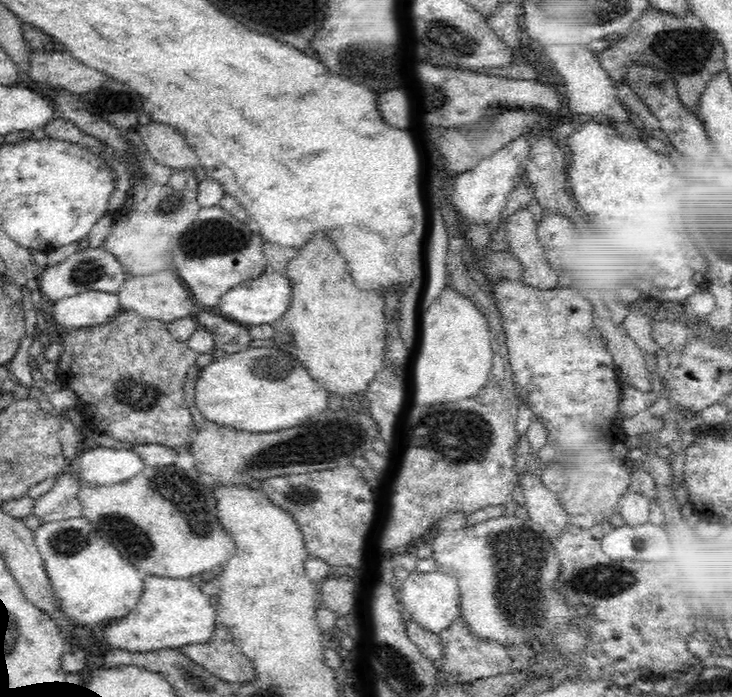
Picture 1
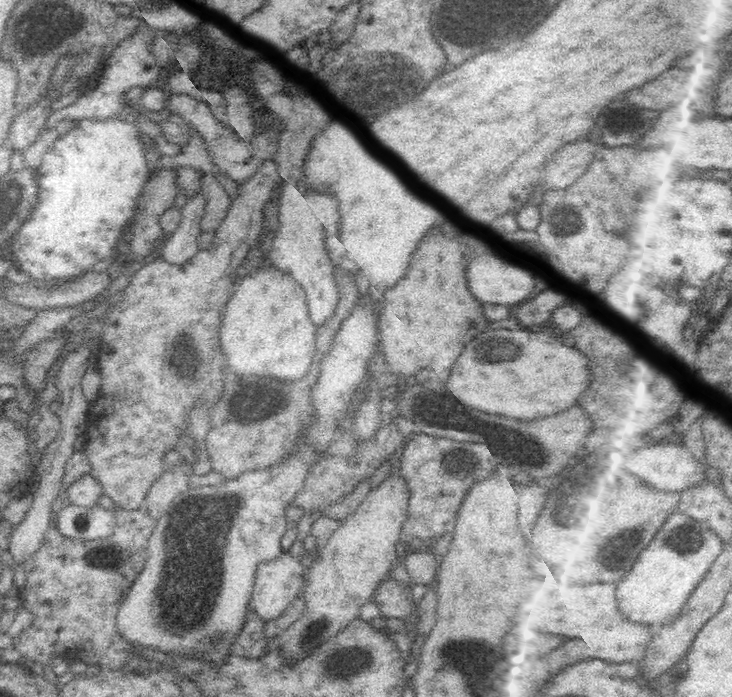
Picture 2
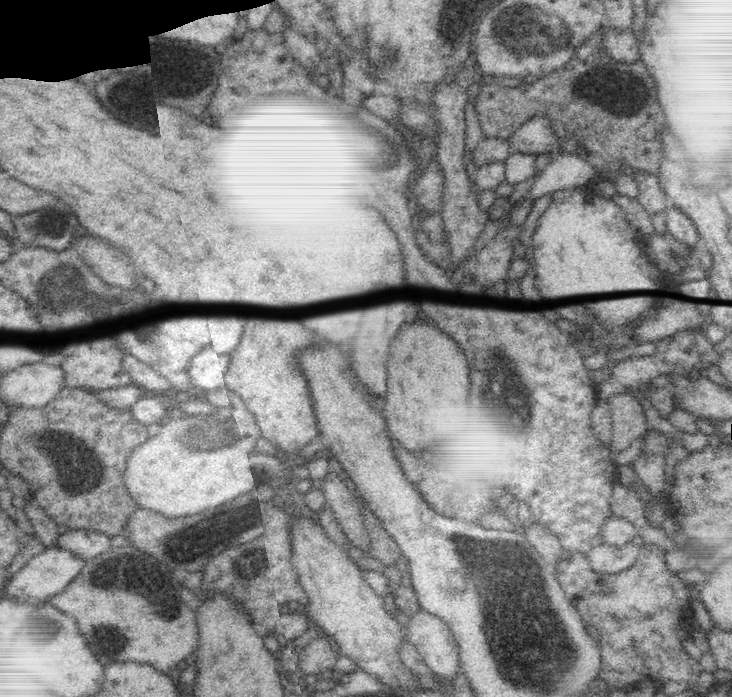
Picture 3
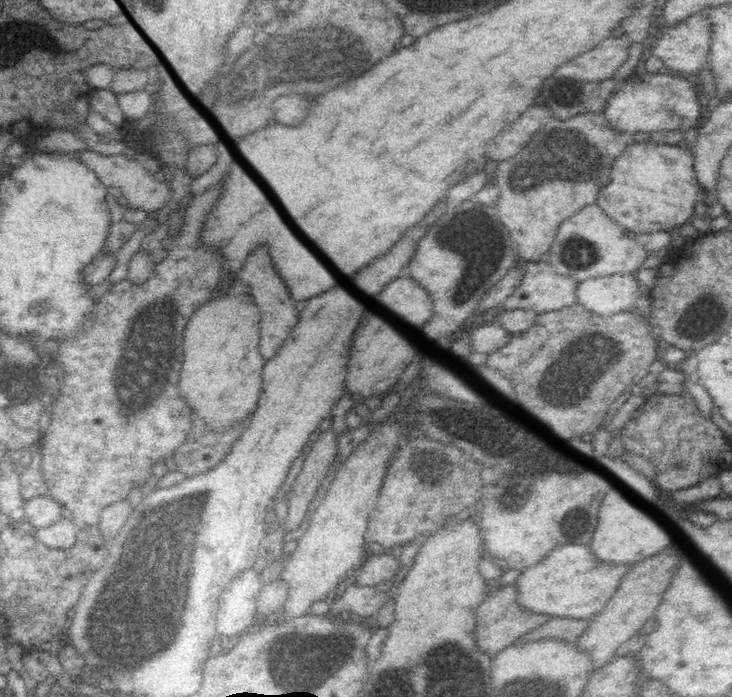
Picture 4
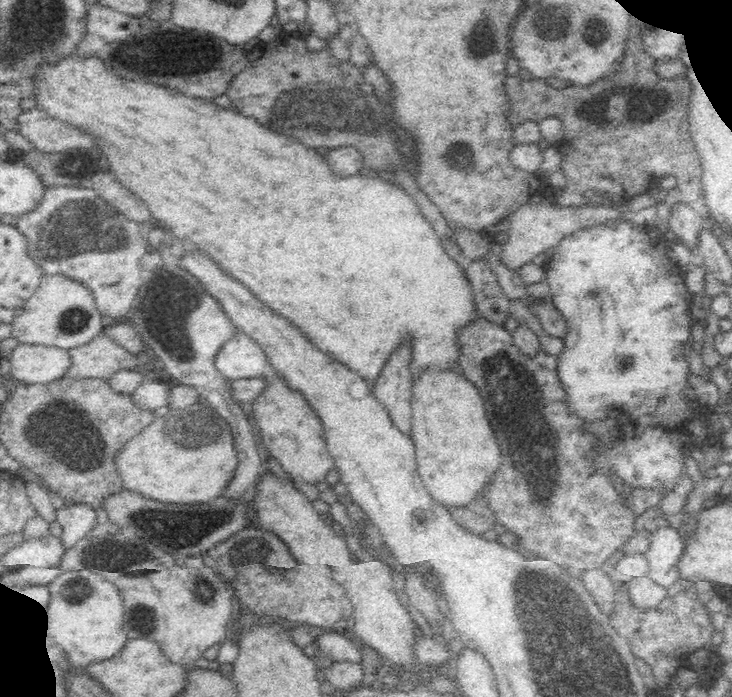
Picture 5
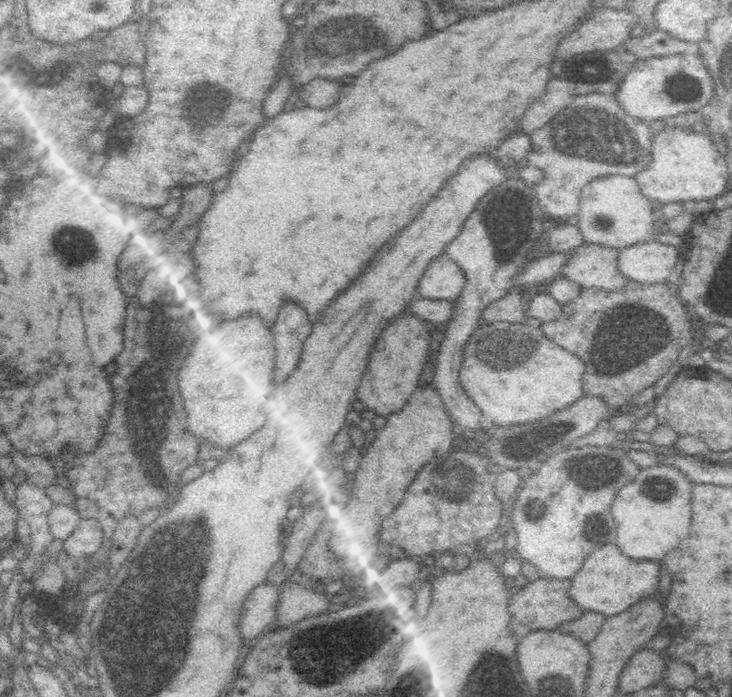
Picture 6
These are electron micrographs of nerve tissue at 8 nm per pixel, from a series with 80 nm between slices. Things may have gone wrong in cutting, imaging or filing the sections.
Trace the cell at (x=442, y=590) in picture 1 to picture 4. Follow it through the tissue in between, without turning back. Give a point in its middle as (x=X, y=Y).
(x=238, y=606)

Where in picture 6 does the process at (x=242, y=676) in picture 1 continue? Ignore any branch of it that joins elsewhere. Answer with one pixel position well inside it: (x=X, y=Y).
(x=544, y=605)

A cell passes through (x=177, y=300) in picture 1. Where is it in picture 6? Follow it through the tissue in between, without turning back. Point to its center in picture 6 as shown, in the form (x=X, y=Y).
(x=592, y=266)

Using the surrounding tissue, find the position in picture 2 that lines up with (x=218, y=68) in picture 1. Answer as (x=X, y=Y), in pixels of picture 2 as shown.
(x=527, y=85)

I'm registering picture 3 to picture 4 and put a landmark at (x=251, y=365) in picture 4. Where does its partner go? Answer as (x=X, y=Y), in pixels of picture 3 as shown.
(x=401, y=410)

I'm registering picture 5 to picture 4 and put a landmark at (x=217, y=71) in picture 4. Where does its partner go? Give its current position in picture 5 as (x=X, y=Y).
(x=416, y=119)

